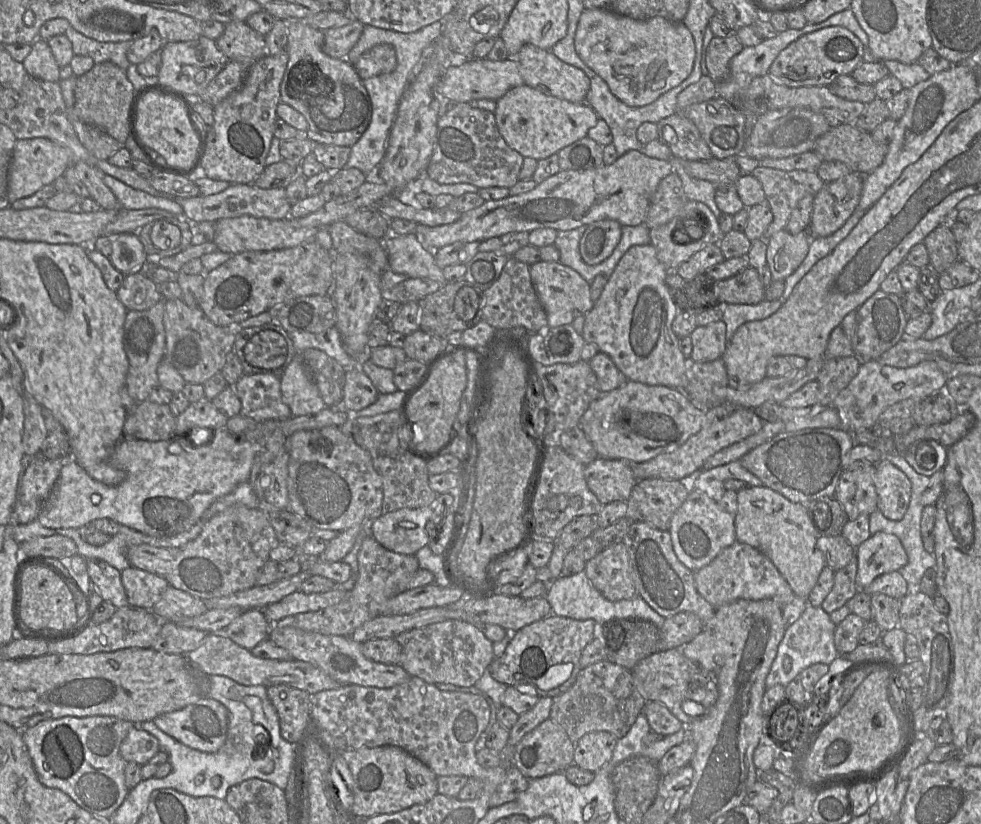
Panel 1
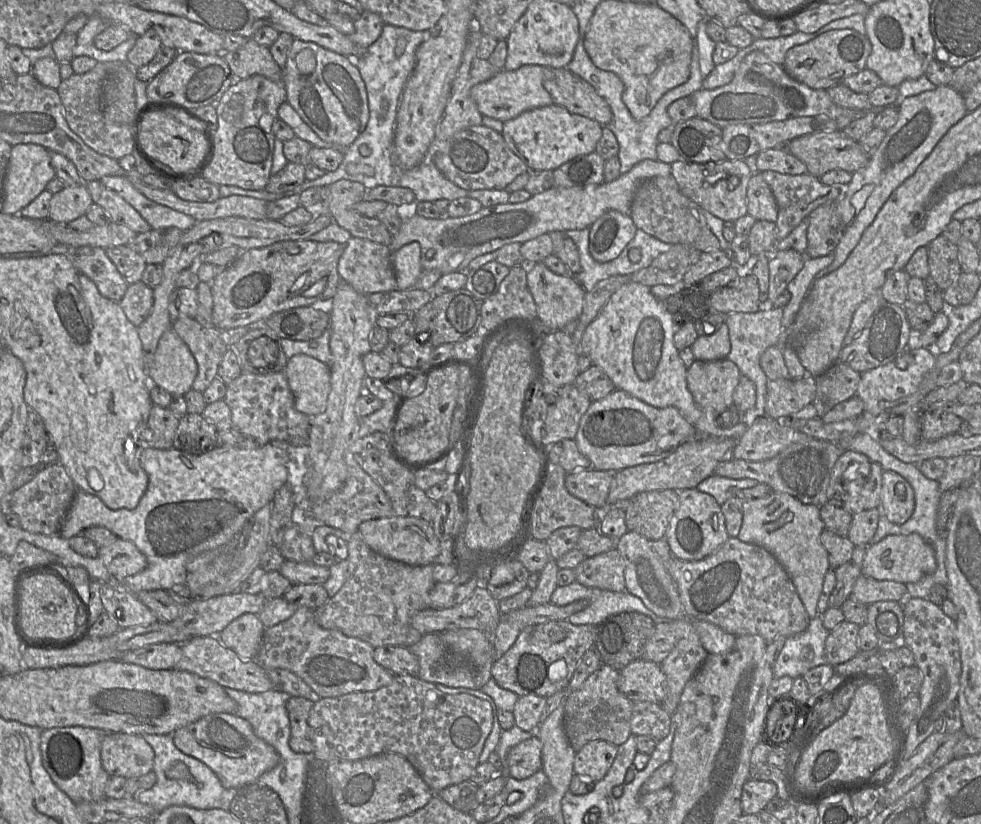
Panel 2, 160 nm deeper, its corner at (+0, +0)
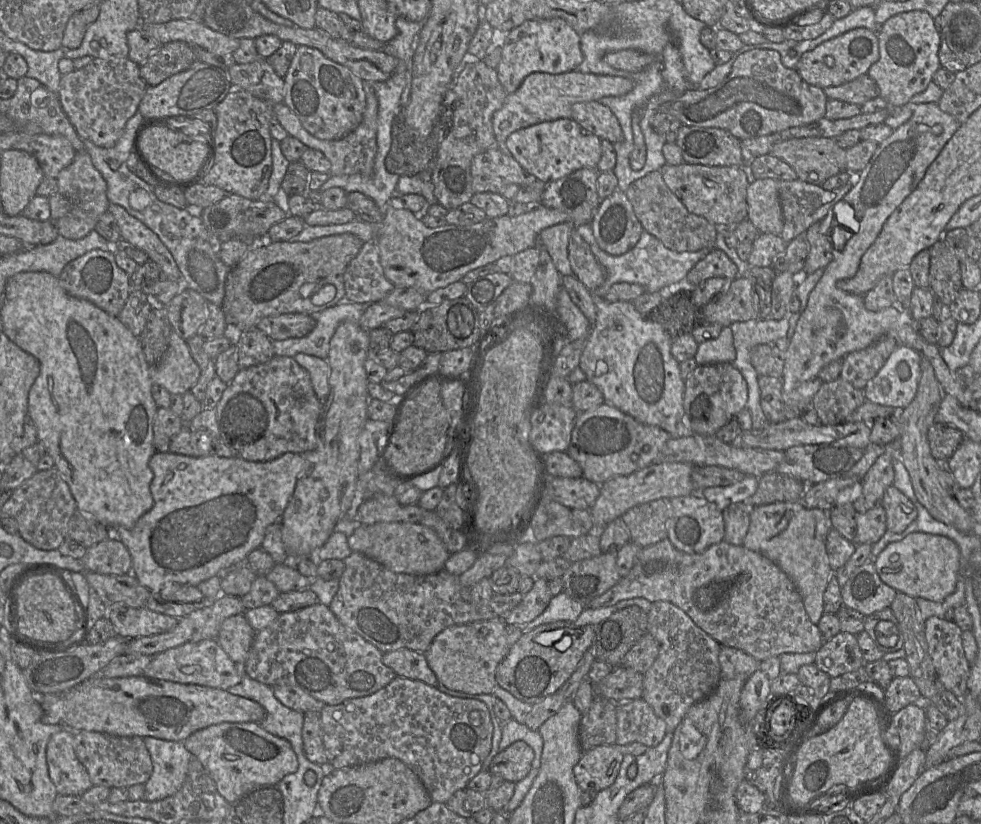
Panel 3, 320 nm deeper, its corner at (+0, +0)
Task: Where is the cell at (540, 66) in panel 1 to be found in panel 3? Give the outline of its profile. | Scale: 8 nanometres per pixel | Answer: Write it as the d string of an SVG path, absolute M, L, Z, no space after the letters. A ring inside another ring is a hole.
M599 101L575 103L572 108L572 119L585 131L611 143L623 139L623 132L615 114Z

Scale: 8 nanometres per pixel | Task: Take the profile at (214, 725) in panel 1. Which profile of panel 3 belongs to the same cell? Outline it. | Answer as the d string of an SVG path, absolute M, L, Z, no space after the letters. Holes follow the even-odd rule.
M223 722L211 725L194 732L183 743L207 770L218 793L232 805L255 789L276 786L283 777L298 769L297 755L290 742L267 732L256 722Z

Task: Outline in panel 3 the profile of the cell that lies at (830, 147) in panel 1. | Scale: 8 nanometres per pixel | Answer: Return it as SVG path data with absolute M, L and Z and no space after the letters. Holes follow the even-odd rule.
M806 137L780 142L769 154L789 164L799 180L821 186L828 178L846 170L846 150L839 147L833 138Z

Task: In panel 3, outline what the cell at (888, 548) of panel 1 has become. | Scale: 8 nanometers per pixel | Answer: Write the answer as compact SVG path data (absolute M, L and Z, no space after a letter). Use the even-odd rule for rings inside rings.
M914 532L897 542L889 543L882 552L873 559L877 573L881 580L898 592L913 598L942 602L955 591L960 570L960 549L950 538L926 532Z

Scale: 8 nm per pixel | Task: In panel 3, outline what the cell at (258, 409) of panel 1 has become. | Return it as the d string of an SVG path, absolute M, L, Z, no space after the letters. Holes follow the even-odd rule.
M274 356L269 362L242 368L228 383L217 403L219 439L250 462L267 462L285 453L304 453L316 447L316 425L323 409L312 387L309 373L293 357Z

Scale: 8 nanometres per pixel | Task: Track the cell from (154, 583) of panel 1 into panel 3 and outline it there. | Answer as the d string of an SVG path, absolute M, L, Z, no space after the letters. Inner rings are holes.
M155 452L148 465L153 472L150 483L153 507L132 528L113 528L112 536L128 549L136 580L152 595L159 595L168 584L198 586L245 563L248 555L261 547L267 529L279 523L296 482L305 471L305 453L289 452L267 462L250 462L240 457L191 457Z

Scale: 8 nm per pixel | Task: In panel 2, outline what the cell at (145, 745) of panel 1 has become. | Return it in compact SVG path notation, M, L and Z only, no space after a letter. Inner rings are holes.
M105 733L101 743L101 762L110 777L141 777L153 770L155 752L141 736Z

